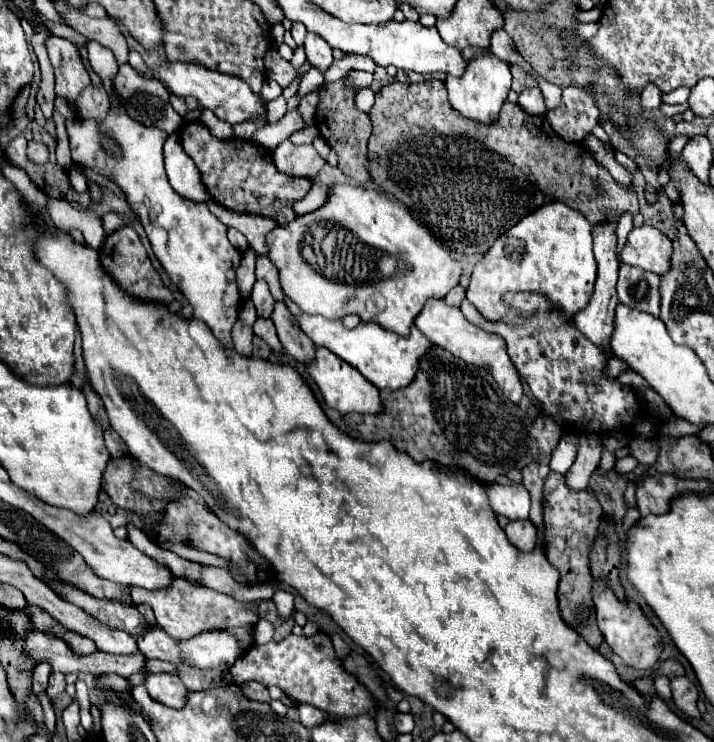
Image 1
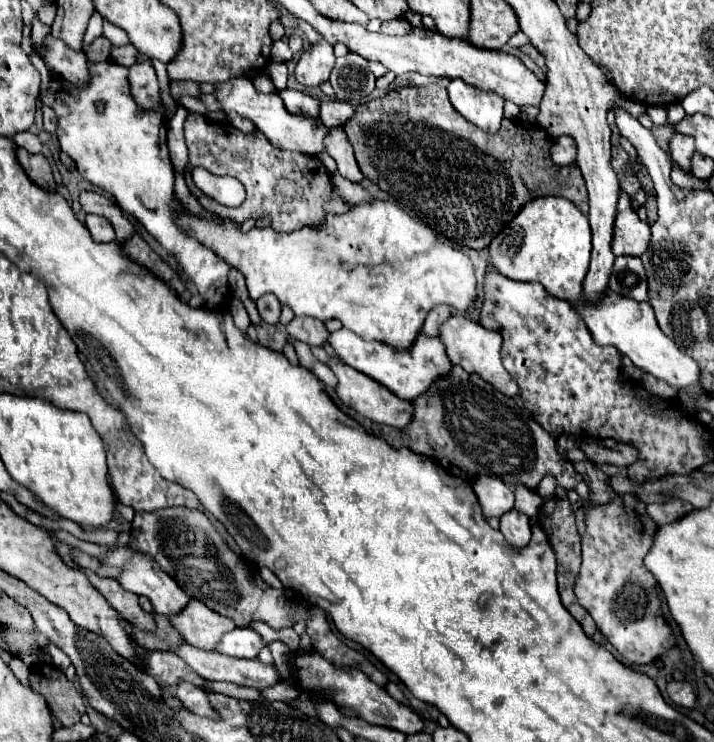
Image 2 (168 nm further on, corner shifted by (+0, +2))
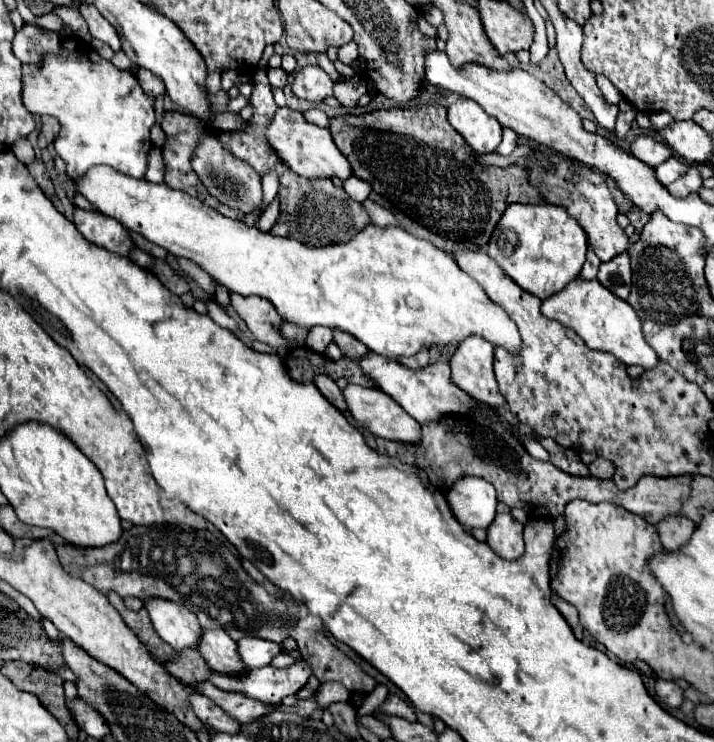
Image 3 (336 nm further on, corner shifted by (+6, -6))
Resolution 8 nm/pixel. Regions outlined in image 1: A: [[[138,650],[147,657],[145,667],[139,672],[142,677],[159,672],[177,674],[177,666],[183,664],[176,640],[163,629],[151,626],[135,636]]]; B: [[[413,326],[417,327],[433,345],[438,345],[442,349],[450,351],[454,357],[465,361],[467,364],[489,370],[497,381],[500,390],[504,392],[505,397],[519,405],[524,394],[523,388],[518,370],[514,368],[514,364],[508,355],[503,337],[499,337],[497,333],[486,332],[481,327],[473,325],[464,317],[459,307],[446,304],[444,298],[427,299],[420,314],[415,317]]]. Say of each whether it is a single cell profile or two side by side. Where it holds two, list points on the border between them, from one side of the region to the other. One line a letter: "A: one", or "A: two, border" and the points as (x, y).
A: two, border (147, 659), (167, 660), (176, 666)
B: one

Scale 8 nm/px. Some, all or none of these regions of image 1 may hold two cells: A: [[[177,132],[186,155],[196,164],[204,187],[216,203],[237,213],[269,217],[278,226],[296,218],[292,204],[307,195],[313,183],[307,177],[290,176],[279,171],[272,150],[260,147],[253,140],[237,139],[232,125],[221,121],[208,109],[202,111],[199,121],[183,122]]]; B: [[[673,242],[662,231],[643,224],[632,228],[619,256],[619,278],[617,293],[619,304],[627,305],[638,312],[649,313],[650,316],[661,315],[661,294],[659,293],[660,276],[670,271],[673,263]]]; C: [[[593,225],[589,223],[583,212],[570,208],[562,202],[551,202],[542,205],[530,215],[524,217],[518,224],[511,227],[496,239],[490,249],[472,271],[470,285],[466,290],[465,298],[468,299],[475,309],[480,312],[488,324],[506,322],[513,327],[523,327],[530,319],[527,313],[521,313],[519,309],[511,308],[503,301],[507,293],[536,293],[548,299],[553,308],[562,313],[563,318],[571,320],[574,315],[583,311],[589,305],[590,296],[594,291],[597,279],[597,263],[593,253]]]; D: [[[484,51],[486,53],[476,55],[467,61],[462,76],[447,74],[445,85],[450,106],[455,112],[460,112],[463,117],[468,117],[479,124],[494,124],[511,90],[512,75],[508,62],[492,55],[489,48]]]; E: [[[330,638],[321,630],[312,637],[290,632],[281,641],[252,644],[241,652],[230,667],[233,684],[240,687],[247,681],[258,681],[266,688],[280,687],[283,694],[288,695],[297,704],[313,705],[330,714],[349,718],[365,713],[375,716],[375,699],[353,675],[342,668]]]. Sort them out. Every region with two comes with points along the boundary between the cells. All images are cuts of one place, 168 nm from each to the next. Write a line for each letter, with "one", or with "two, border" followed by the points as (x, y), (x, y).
A: two, border (198, 121), (218, 138), (237, 139)
B: two, border (621, 264), (627, 263), (638, 266), (643, 270), (655, 272), (659, 276)
C: one
D: one
E: one

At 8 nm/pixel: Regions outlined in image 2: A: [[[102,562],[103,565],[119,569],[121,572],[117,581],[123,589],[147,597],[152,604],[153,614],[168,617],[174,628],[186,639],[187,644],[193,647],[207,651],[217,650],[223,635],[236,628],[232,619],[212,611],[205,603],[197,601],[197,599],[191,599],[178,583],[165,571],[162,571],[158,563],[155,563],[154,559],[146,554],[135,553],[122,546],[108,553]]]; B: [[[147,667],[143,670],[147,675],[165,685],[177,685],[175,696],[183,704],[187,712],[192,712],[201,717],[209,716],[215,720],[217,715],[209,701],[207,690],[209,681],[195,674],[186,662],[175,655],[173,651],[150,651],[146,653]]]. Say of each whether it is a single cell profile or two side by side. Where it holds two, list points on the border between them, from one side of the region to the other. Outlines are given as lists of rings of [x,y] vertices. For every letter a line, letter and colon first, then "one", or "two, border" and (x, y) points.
A: two, border (191, 599), (176, 615), (168, 617)
B: two, border (176, 684), (180, 680), (186, 680), (206, 690)

